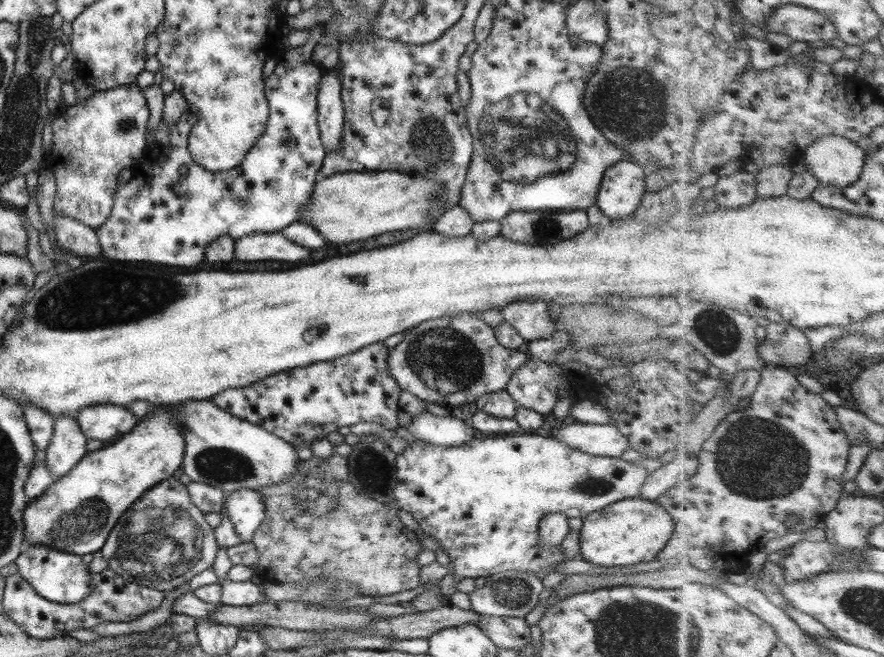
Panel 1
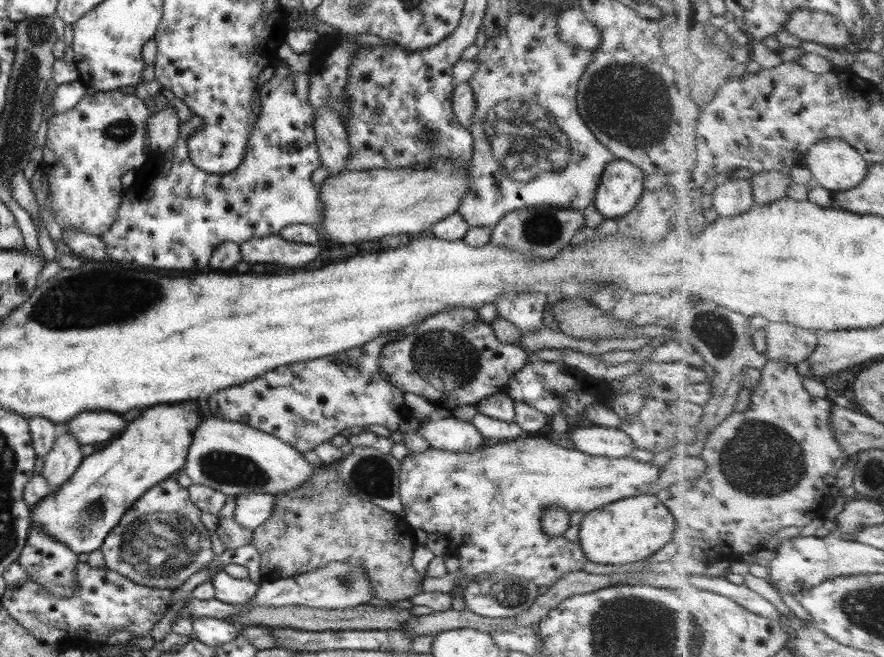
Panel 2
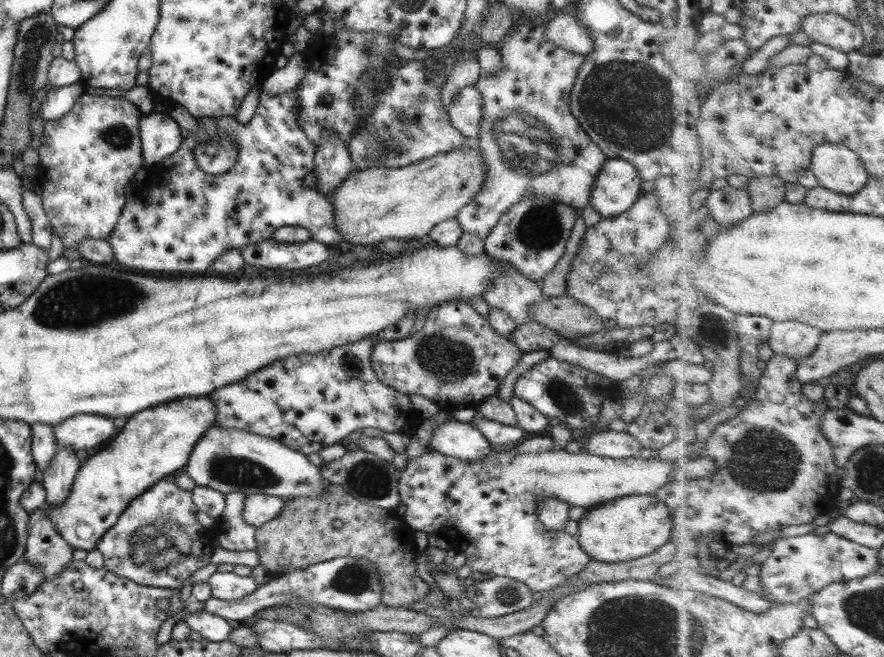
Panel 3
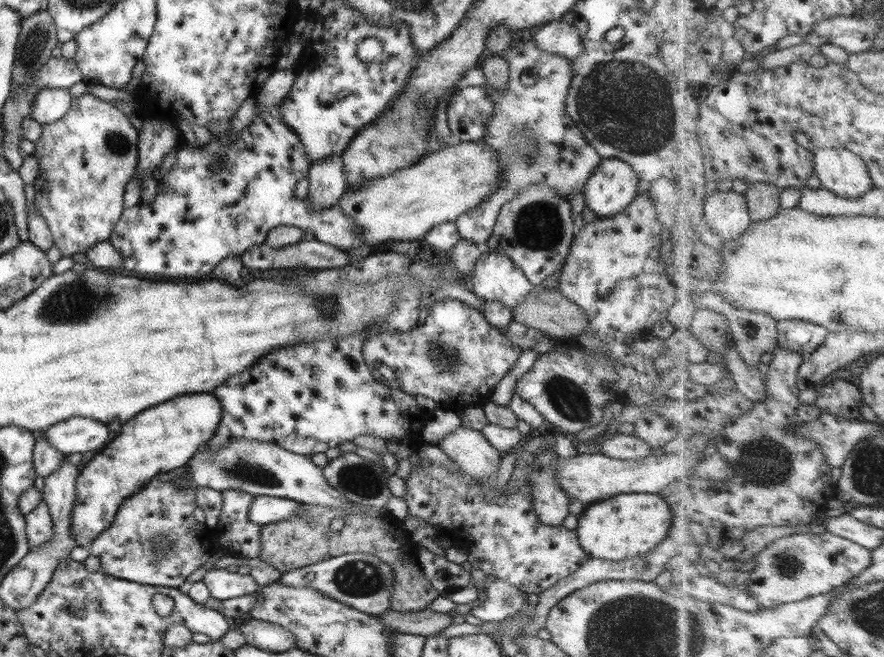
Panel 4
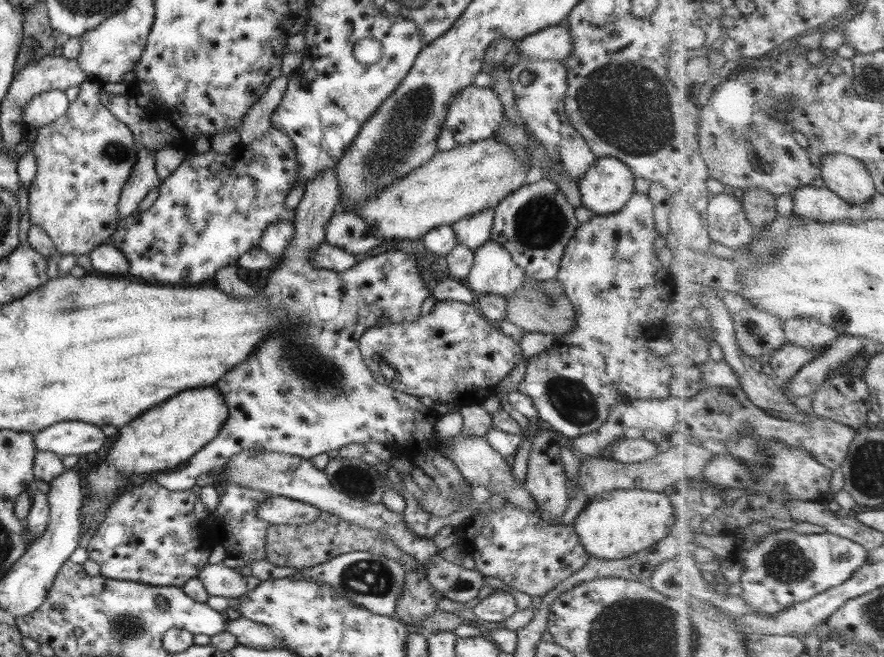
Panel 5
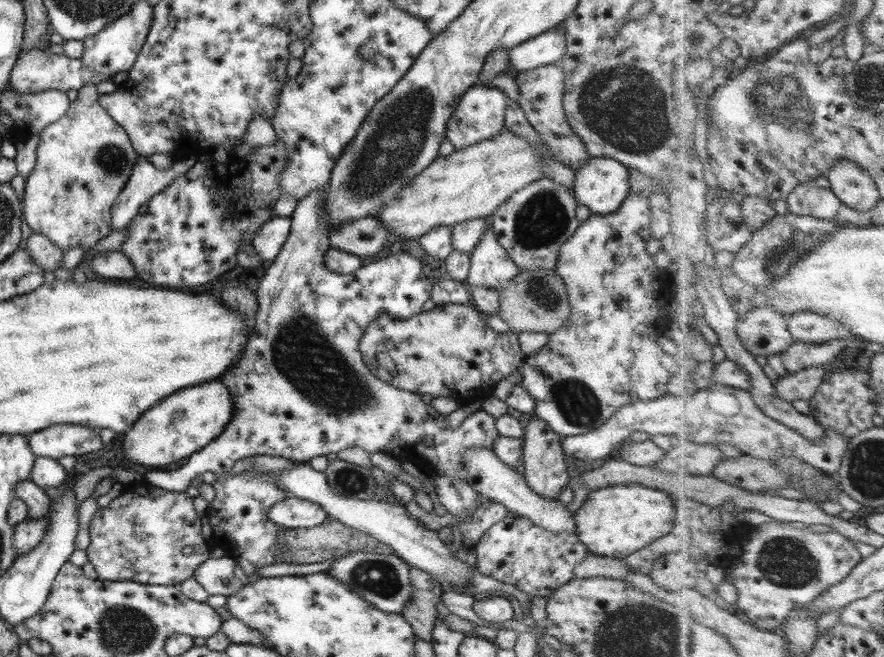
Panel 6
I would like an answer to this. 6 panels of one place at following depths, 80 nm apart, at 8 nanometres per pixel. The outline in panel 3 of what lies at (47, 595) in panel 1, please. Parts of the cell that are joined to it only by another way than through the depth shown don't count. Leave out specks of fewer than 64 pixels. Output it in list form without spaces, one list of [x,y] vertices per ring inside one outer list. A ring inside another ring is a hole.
[[[47,505],[33,512],[28,513],[28,525],[26,537],[26,547],[23,559],[37,565],[44,574],[44,580],[51,580],[60,570],[66,565],[66,562],[71,561],[72,548],[59,536],[57,530],[54,529],[54,524],[46,515]]]

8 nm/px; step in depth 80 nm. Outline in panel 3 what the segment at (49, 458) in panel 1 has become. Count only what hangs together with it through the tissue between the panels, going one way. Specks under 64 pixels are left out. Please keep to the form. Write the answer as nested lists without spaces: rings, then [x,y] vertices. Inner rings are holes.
[[[58,448],[49,467],[42,471],[42,487],[45,491],[45,504],[58,506],[69,496],[78,468],[82,464],[70,448]]]

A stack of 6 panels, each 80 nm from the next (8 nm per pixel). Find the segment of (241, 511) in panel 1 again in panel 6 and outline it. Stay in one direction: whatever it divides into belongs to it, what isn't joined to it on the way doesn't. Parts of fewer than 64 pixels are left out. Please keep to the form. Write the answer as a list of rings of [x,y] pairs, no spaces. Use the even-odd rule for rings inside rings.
[[[286,496],[282,502],[271,506],[267,518],[285,529],[313,528],[319,526],[328,514],[318,505],[309,501]]]

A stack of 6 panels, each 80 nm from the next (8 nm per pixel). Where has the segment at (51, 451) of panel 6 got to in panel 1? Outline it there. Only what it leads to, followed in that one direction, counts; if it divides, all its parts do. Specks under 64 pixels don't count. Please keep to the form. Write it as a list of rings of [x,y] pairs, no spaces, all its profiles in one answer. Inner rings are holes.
[[[97,404],[93,406],[85,406],[80,408],[73,415],[76,420],[79,430],[85,435],[86,440],[100,440],[105,442],[109,438],[113,438],[115,434],[125,434],[129,432],[137,421],[141,418],[136,418],[130,413],[130,409],[125,406],[115,406],[113,404]]]

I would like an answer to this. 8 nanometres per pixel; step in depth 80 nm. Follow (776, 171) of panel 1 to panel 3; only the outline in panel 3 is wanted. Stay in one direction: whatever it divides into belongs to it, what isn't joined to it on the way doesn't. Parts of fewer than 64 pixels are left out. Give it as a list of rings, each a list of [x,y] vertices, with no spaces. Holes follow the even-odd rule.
[[[778,177],[749,180],[749,190],[754,213],[767,213],[786,201],[787,183]]]

